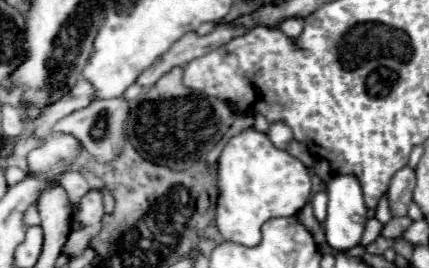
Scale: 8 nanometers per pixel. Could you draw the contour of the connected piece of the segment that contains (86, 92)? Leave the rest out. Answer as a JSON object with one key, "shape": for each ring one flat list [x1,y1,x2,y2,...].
{"shape":[[80,80,70,94,66,94,60,102,48,106,42,116,34,122,36,130,36,138,44,138,46,134,50,134,50,128,54,126,54,122,58,122,60,118,68,116,70,112,76,112,76,110,82,110,86,108,90,102,96,100,96,88,88,82,88,80]]}

